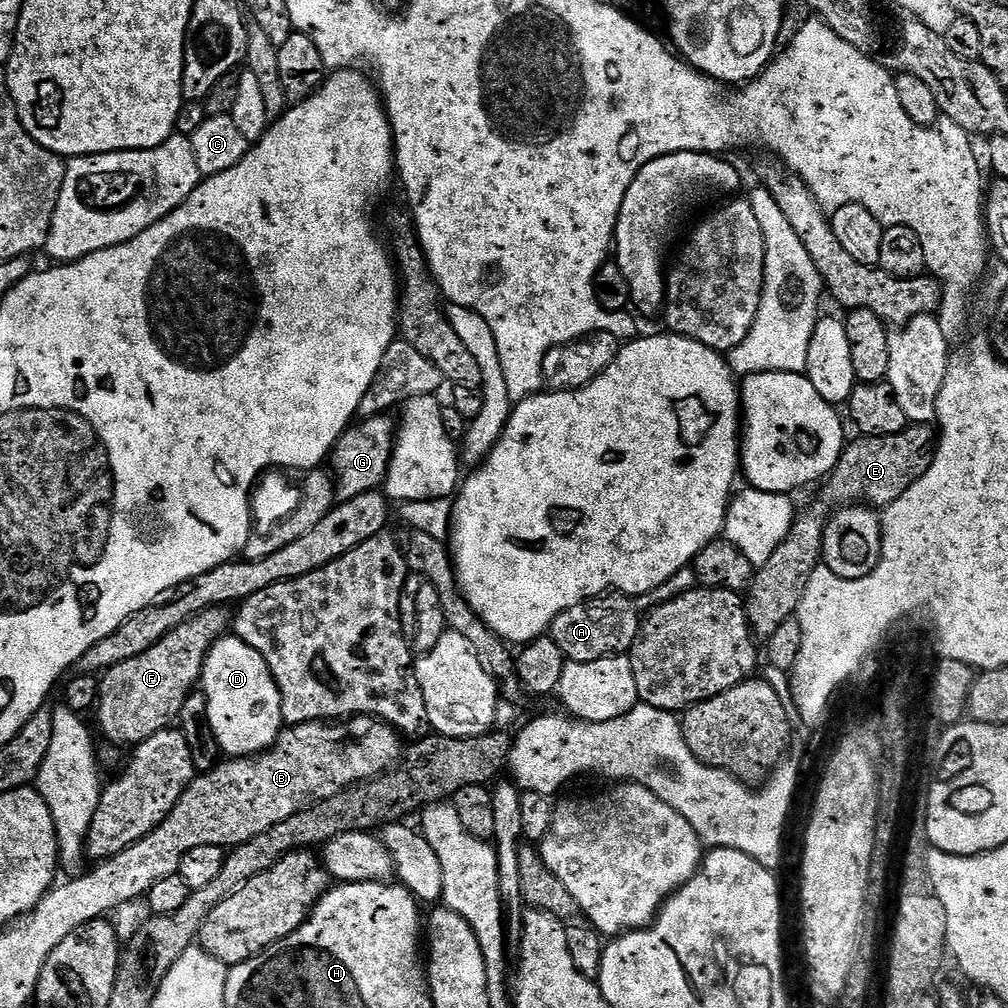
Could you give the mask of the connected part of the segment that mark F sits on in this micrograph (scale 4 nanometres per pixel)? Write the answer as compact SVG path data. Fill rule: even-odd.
M227 607L207 608L205 612L199 612L194 618L182 622L182 626L170 630L170 634L154 642L150 650L138 654L138 658L129 658L127 662L118 662L118 666L109 668L99 677L100 697L94 709L98 732L100 727L101 734L112 744L135 746L146 742L150 734L158 734L163 728L173 727L179 721L182 702L186 702L188 695L199 685L208 652L229 628L230 612Z

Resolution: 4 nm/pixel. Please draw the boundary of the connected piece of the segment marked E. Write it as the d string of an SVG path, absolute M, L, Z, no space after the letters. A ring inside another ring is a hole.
M912 424L898 434L860 436L855 439L845 443L840 460L823 481L824 493L820 500L814 501L805 512L797 515L782 546L778 546L778 550L770 554L770 562L759 565L753 575L746 593L746 607L748 625L757 641L767 642L774 630L782 626L782 622L795 617L810 574L814 574L814 570L822 564L824 525L830 510L863 504L883 510L902 498L902 494L906 494L906 490L910 490L910 486L914 486L914 482L918 482L918 478L922 478L932 464L938 432L932 424Z

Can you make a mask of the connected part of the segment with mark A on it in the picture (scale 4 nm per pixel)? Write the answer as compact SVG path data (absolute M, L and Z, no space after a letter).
M605 594L597 596L594 600L584 600L578 606L570 606L570 610L562 610L558 618L554 618L550 629L550 636L558 644L558 649L568 662L598 662L598 658L607 656L622 656L631 653L634 642L640 633L641 613L636 613L636 608L631 599L619 594Z

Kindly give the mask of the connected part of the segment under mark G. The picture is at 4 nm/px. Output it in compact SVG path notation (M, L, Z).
M383 414L353 423L338 438L330 453L330 471L336 484L337 501L358 498L358 494L377 491L388 476L392 451L396 445L397 421Z

